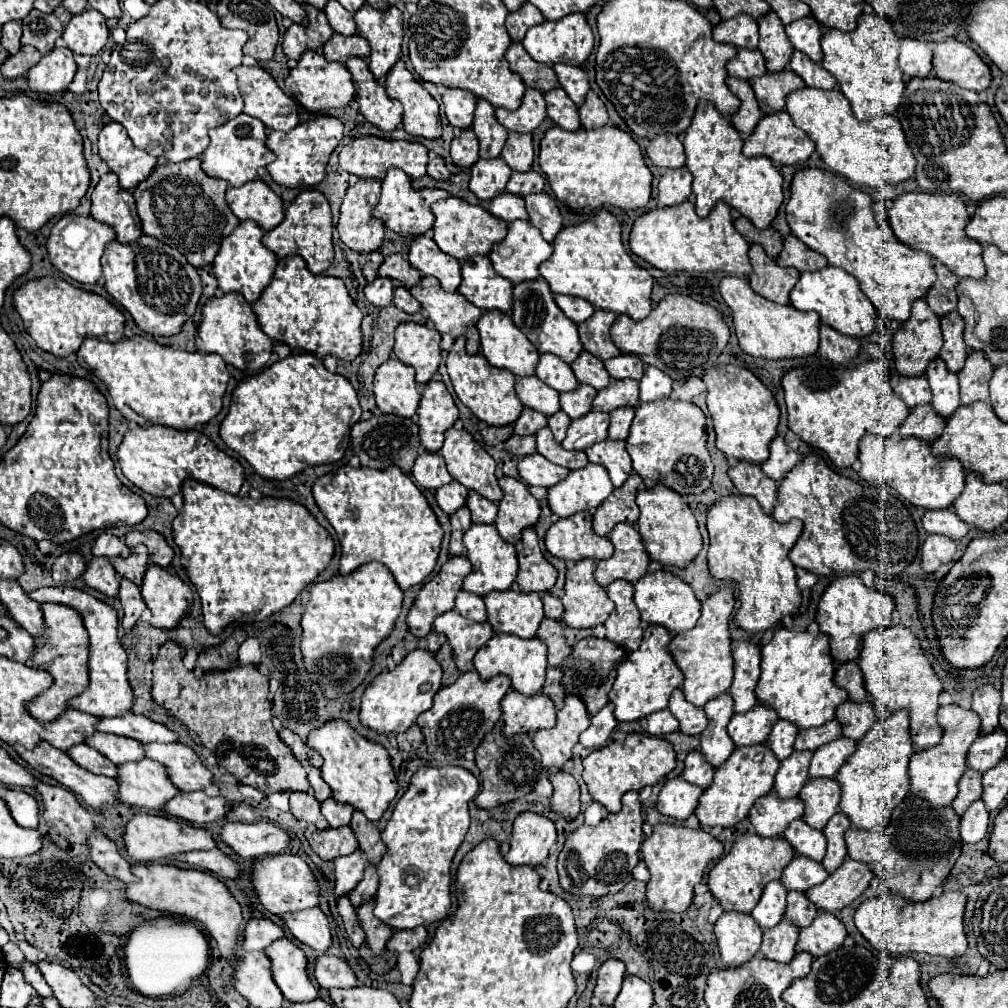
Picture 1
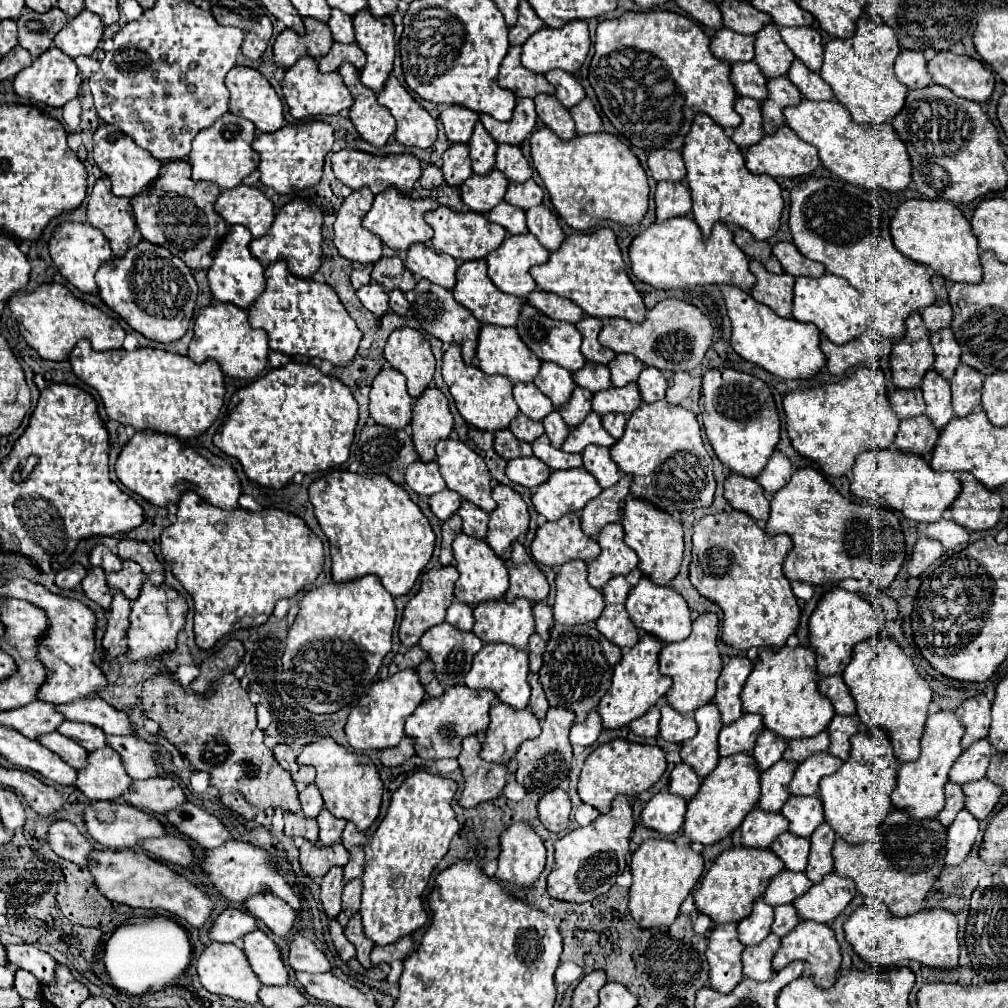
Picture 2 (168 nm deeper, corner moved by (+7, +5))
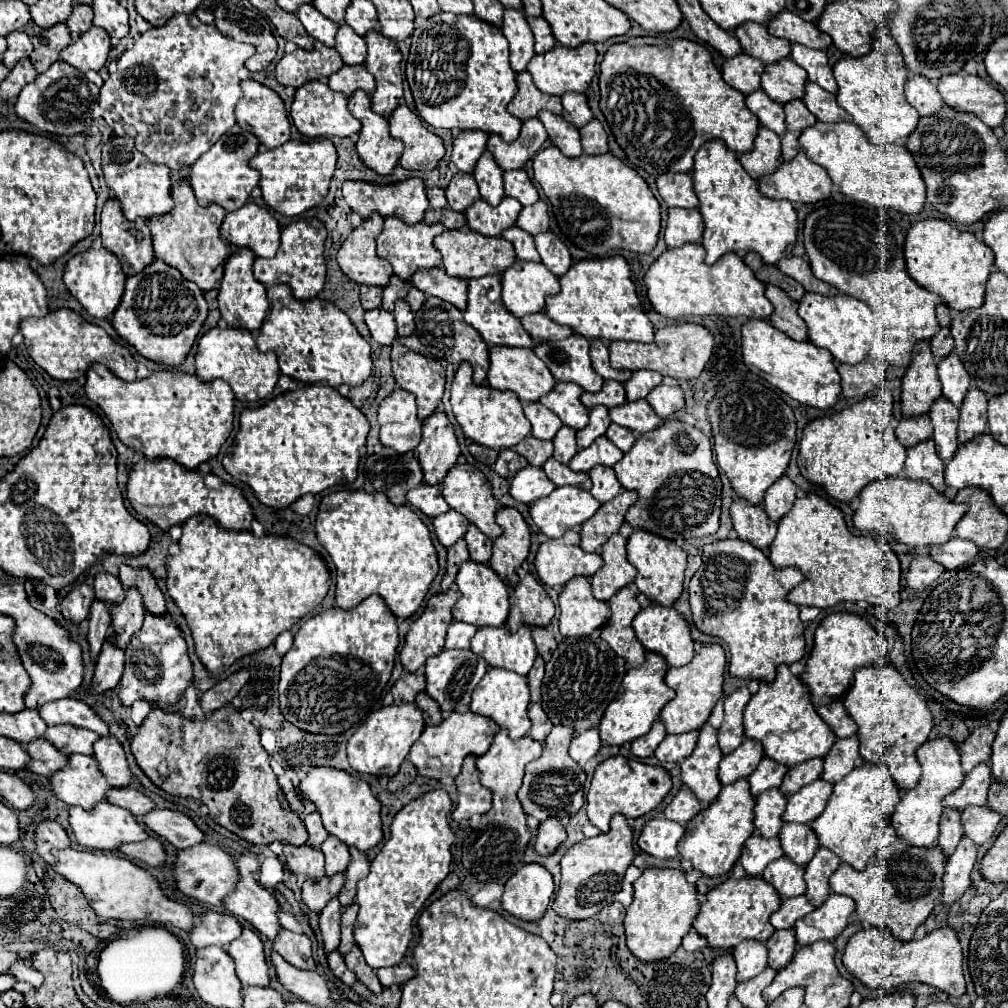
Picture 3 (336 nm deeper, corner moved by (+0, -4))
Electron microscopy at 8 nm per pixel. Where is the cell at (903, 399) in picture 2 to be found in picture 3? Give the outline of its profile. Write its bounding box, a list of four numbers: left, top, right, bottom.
[896,414,932,448]

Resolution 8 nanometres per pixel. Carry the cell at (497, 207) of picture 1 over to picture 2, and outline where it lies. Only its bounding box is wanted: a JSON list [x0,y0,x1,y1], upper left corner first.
[487,203,527,235]

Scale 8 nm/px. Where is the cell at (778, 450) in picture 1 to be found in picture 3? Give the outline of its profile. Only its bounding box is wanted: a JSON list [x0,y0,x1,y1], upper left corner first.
[764,476,796,522]

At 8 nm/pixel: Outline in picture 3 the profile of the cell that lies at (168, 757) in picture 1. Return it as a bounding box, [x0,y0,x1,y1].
[94,736,134,788]

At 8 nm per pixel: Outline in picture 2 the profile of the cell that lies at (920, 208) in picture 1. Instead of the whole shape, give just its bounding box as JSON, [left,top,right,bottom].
[891,199,981,283]

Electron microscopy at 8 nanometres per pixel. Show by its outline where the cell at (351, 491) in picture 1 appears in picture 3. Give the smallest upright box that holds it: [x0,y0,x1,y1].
[316,490,438,618]

